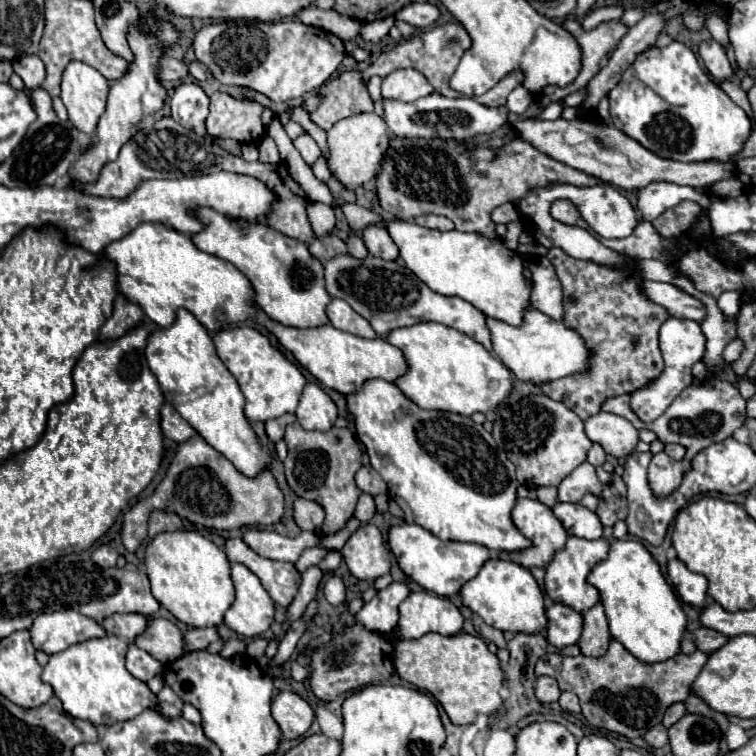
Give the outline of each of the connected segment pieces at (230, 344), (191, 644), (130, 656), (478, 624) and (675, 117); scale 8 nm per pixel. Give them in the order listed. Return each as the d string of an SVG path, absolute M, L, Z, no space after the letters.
M247 326L219 330L213 336L213 342L217 348L217 356L233 374L245 396L243 412L249 422L265 422L287 412L295 412L305 386L305 376L293 362L289 362L279 350L275 350L261 332Z
M215 626L209 628L189 628L185 632L185 642L187 642L187 652L193 650L205 650L211 642L219 638L219 632Z
M129 644L127 652L127 670L137 678L137 680L151 680L153 676L159 676L163 672L163 664L157 662L153 656L149 656L145 650L137 648L135 644Z
M477 614L473 616L473 624L475 624L475 630L479 632L481 638L493 642L497 648L505 648L505 646L507 646L505 638L503 638L503 632L497 630L497 628L493 628L493 626L489 626L489 624L485 624Z
M671 42L671 44L665 46L665 48L655 48L655 46L653 46L653 48L645 50L641 56L637 56L637 60L635 60L635 62L627 68L627 72L623 74L621 82L609 92L609 104L611 104L611 122L613 122L613 126L619 128L621 132L625 132L629 138L637 140L641 146L645 146L645 148L649 148L651 152L659 154L661 158L671 158L671 160L681 160L681 162L703 162L703 160L727 162L727 160L731 160L731 158L741 150L741 146L745 144L745 140L747 140L749 134L751 134L751 120L747 118L747 114L719 88L719 84L715 84L715 82L709 78L709 74L705 72L705 68L699 66L699 60L697 60L697 56L691 52L691 48L687 48L687 46L681 44L681 42Z

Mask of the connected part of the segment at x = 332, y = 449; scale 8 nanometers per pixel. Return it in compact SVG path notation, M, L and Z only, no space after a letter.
M293 422L285 430L289 448L285 464L285 478L289 488L299 496L317 502L325 510L321 528L315 528L319 538L341 530L355 514L355 504L361 490L355 484L355 472L361 468L361 446L347 428L331 428L329 432L307 432Z

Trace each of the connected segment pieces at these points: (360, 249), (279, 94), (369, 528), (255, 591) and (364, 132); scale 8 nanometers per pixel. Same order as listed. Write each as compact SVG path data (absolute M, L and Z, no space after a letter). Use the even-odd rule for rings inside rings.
M357 234L347 236L347 238L345 238L345 244L347 244L347 248L349 248L349 254L355 256L355 258L365 258L365 256L369 254L367 248L365 248L365 244L363 244L363 240L361 240Z
M299 20L259 22L258 27L263 31L263 54L253 52L253 34L247 34L245 38L235 34L235 38L231 38L233 34L229 32L239 32L239 26L233 22L219 22L203 26L195 34L195 58L225 86L245 86L265 94L273 102L287 102L317 92L339 68L345 56L345 44L341 38L321 28L301 24ZM213 64L217 70L211 70Z
M373 524L359 526L341 548L341 556L349 572L359 580L373 582L375 578L389 574L391 568L391 552L379 528Z
M231 564L231 580L235 586L235 600L223 616L223 624L241 636L261 636L273 622L273 600L249 568Z
M373 112L349 116L339 120L331 130L327 130L327 166L333 178L337 178L347 190L355 190L365 182L373 180L381 168L383 152L389 148L389 128L385 120Z

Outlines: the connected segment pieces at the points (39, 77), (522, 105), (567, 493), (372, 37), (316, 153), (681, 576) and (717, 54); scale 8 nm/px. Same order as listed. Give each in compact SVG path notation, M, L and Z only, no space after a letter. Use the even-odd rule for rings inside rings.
M19 56L13 60L13 70L15 74L21 76L25 82L25 88L33 90L39 88L45 80L45 66L39 56Z
M517 86L509 96L507 96L507 110L521 116L529 104L533 102L533 94L525 86Z
M589 462L577 466L561 484L559 484L559 500L561 502L579 502L585 494L599 496L601 482L597 480L595 468Z
M393 16L383 18L383 20L375 20L375 22L369 22L369 24L363 24L359 36L361 36L365 42L373 42L373 44L377 44L383 36L389 34L389 30L391 30L391 26L394 24L395 18L393 18Z
M309 134L299 136L297 140L293 140L293 144L295 144L295 148L301 152L303 160L305 160L309 166L313 166L313 162L315 162L315 160L321 156L319 146L315 144L315 140L313 140Z
M669 560L667 562L667 574L671 584L675 586L679 598L695 608L705 606L705 596L707 596L707 580L701 574L689 572L685 564L679 560Z
M707 40L707 42L699 44L699 58L701 58L703 66L707 68L707 72L717 82L723 82L723 80L733 76L733 68L727 60L727 54L721 48L721 44L717 44L715 40Z

